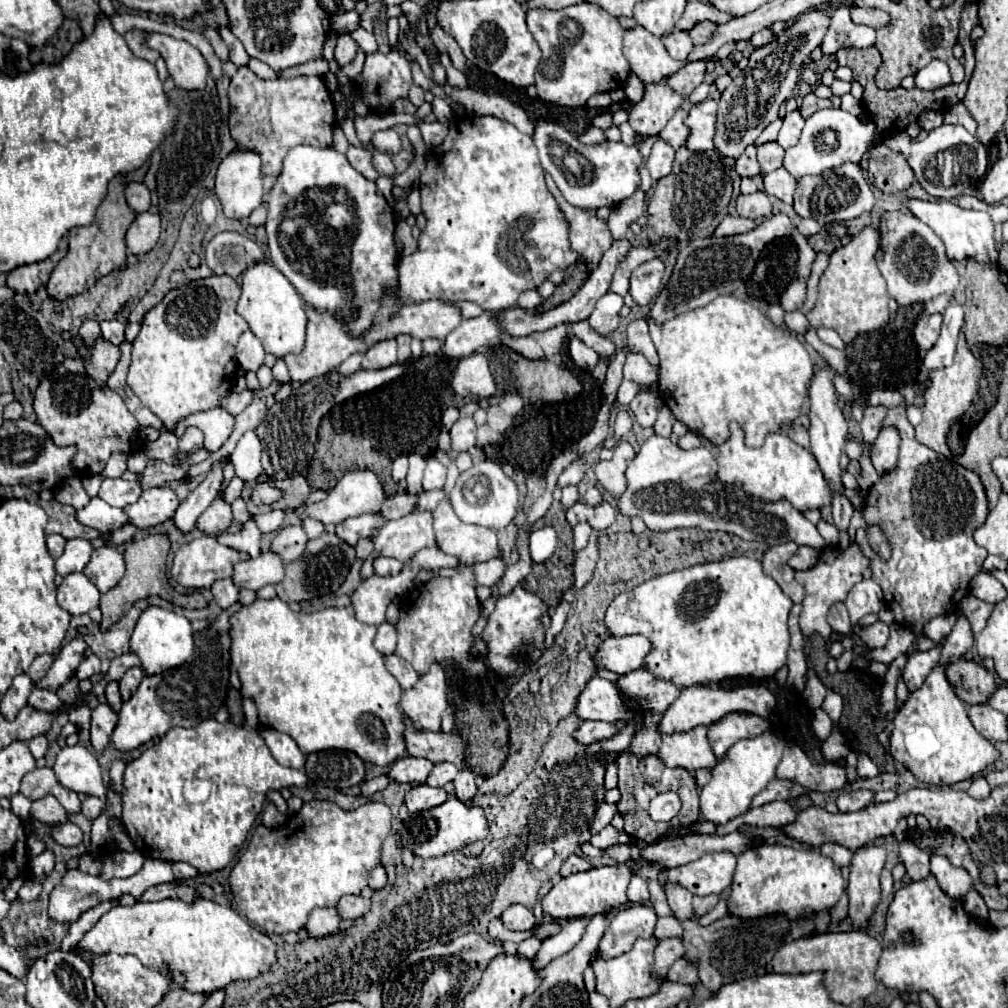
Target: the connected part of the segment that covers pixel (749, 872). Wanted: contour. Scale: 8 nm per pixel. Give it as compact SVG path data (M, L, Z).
M761 844L757 848L751 848L743 852L737 858L737 870L733 876L733 890L727 898L729 914L741 916L741 918L761 918L769 914L783 914L789 920L799 920L807 916L815 916L817 912L831 910L841 894L845 892L845 880L841 876L841 868L829 858L817 852L815 848L803 850L793 846L781 846L781 844Z

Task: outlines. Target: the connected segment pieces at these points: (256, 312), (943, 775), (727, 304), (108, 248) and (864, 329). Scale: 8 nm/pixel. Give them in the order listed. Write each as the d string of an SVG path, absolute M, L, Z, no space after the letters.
M257 262L243 274L243 292L237 304L237 312L245 318L251 332L261 340L267 354L283 358L287 354L299 354L305 344L305 324L307 316L303 310L303 300L293 288L293 284L267 262Z
M945 664L931 670L923 686L907 698L903 708L893 718L891 756L913 772L921 782L935 786L951 786L969 780L987 766L991 766L999 752L991 740L985 740L971 724L967 706L957 698L953 686L945 678Z
M717 296L713 302L709 302L707 306L701 306L697 310L689 310L681 316L675 316L673 320L667 320L665 324L657 326L653 322L649 322L649 330L651 330L651 340L657 348L657 354L661 358L661 364L659 364L659 394L663 398L663 402L671 408L673 416L683 422L691 432L695 432L697 436L709 440L711 444L723 444L727 438L729 438L729 422L737 422L743 432L745 432L745 444L749 448L759 448L765 440L765 436L769 432L779 432L781 426L785 424L791 424L797 416L799 416L799 410L801 410L801 404L803 404L803 398L807 396L807 390L809 390L809 380L813 378L813 364L811 364L811 358L805 350L805 346L799 342L797 334L793 336L785 326L775 326L761 310L757 310L755 306L735 298L735 296Z
M115 176L109 182L105 200L97 208L95 220L89 226L75 226L69 230L67 256L55 266L55 270L47 282L47 294L55 300L65 300L69 296L83 294L95 284L97 278L117 270L125 262L125 256L127 256L125 232L133 220L135 220L135 212L125 202L123 176Z
M867 226L861 230L847 246L833 250L829 264L819 280L819 300L817 306L807 312L807 320L813 328L831 328L843 342L851 342L859 334L873 332L887 324L889 320L889 294L885 288L885 278L881 276L875 254L879 250L879 230Z

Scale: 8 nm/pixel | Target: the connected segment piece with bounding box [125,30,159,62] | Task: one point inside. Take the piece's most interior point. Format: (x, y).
(135, 38)

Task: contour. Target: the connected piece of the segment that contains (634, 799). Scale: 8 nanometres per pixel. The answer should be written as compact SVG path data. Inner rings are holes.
M621 754L617 760L619 766L619 792L621 800L617 802L619 814L625 820L625 832L641 842L653 842L661 836L657 822L649 818L649 800L643 790L643 772L641 760L635 754Z

